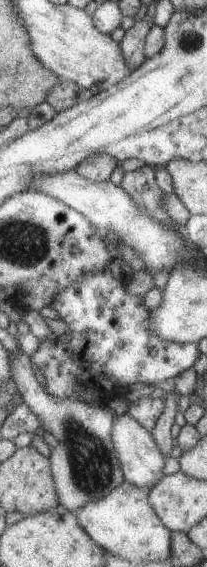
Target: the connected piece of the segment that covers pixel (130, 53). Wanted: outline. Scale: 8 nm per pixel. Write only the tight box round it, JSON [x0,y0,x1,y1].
[119,18,152,72]

